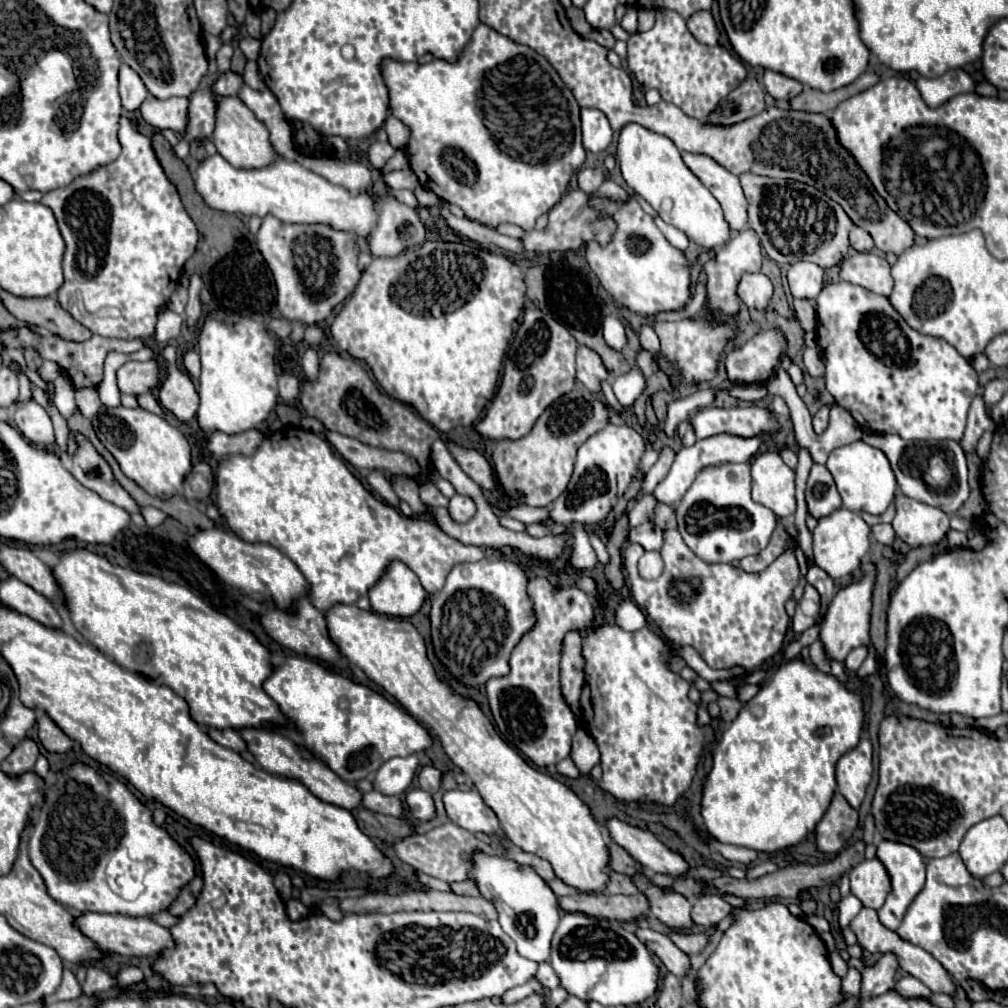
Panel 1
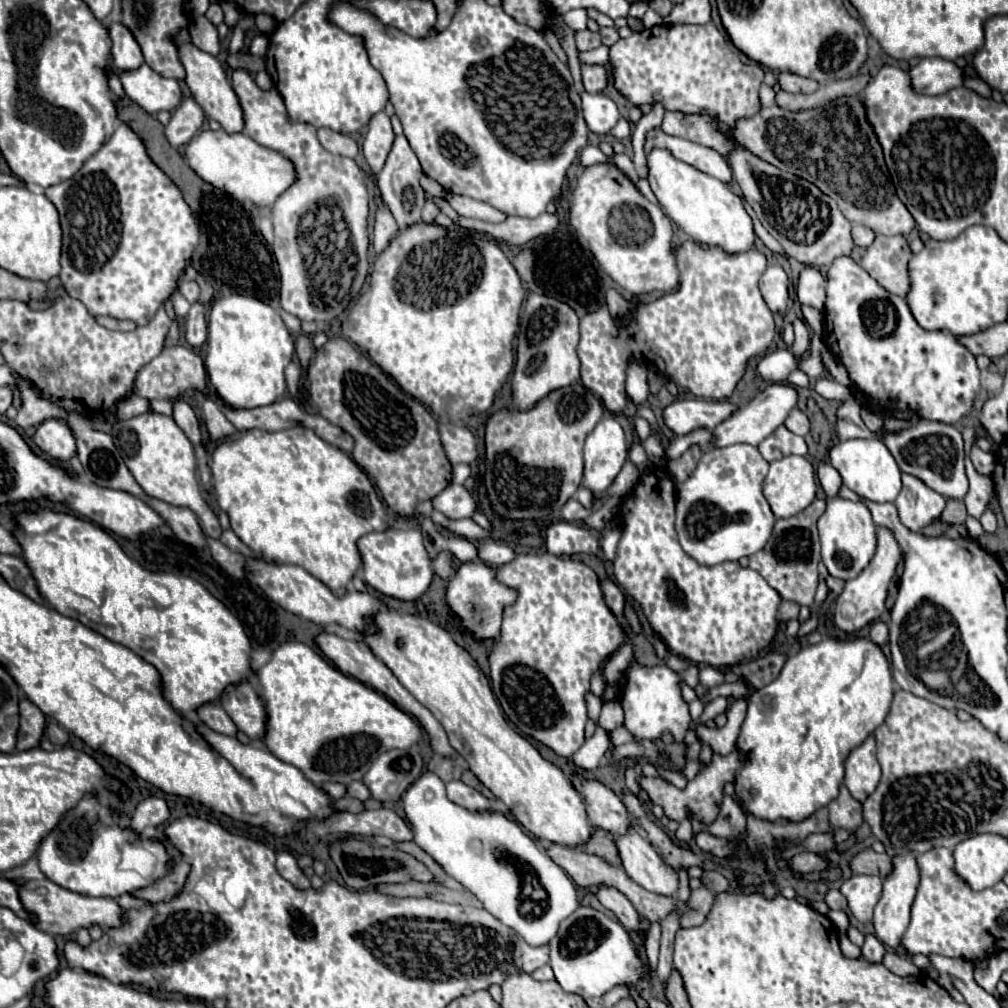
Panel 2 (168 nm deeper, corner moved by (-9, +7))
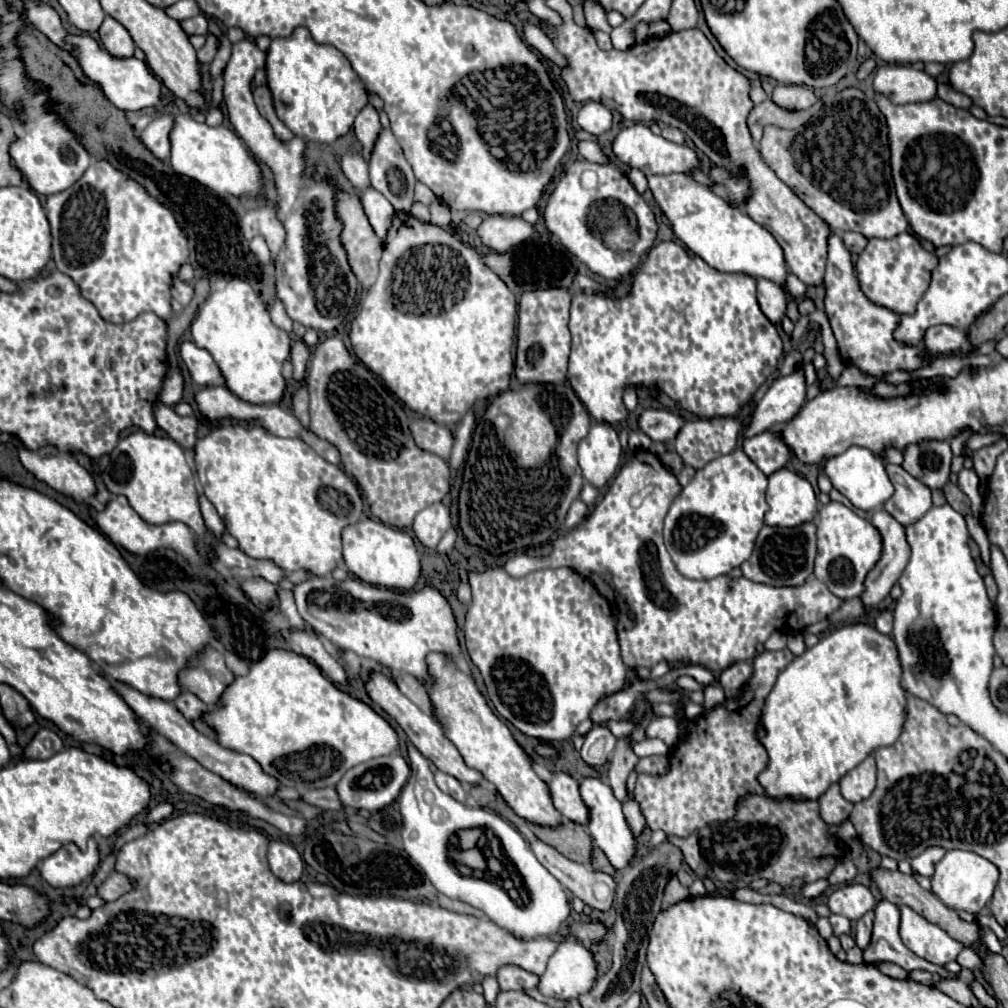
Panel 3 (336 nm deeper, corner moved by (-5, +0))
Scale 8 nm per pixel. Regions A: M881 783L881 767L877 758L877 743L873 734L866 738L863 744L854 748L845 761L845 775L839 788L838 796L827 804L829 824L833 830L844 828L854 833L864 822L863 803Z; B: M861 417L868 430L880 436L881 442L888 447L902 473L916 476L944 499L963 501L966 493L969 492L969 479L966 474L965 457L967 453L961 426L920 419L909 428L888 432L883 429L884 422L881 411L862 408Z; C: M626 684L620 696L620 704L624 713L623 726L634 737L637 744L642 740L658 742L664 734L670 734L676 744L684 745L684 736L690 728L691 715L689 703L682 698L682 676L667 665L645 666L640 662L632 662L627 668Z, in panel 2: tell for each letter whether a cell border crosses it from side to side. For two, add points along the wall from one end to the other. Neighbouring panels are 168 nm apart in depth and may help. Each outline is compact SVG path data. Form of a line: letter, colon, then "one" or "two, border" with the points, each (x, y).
A: two, border (844, 783), (847, 790), (862, 803)
B: one
C: one

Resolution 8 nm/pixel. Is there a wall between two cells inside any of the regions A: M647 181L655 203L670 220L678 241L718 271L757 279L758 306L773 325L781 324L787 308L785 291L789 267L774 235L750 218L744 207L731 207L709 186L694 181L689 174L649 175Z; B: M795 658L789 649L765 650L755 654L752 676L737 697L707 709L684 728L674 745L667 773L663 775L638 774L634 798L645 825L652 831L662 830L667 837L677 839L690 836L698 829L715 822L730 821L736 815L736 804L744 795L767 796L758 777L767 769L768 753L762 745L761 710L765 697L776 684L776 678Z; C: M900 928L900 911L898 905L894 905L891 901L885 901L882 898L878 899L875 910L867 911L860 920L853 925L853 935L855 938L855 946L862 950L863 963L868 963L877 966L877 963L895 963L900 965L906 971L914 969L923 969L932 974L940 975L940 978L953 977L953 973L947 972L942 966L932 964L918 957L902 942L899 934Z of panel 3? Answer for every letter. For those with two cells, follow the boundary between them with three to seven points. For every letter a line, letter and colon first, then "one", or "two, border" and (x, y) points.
A: two, border (757, 279), (759, 277), (767, 278), (785, 290)
B: one
C: two, border (875, 910), (869, 940), (863, 950)

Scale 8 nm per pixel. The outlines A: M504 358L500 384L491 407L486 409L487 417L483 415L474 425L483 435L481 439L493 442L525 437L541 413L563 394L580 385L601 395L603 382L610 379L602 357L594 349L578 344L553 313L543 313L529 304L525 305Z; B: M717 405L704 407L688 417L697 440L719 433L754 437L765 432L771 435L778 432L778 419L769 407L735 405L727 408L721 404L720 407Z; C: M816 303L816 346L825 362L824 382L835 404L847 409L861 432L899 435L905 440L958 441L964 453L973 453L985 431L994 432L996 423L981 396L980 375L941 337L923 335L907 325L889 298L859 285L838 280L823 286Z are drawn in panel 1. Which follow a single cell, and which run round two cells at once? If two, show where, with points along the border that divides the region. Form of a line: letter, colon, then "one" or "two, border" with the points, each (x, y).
A: two, border (578, 344), (575, 349), (575, 381), (577, 384)
B: one
C: two, border (980, 395), (977, 395), (970, 404), (959, 441)

